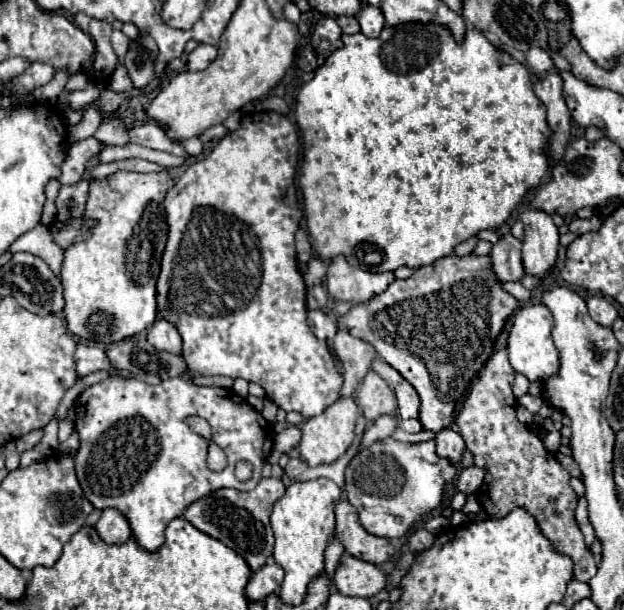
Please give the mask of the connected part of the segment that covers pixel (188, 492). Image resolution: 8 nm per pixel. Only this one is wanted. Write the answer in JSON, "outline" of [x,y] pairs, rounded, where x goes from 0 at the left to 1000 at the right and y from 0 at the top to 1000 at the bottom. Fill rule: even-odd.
{"outline":[[[287,616],[252,633],[216,620],[171,620],[139,636],[117,669],[123,682],[120,705],[130,718],[120,767],[136,813],[159,836],[194,836],[223,895],[242,905],[264,889],[264,862],[290,846],[306,823],[351,800],[405,803],[428,754],[421,731],[434,731],[428,711],[438,698],[393,652],[364,636],[313,633]],[[303,682],[322,682],[335,692],[338,725],[364,744],[364,767],[354,774],[332,767],[335,721],[300,698]],[[383,754],[405,761],[405,780],[396,790],[380,787],[373,777]]]}

